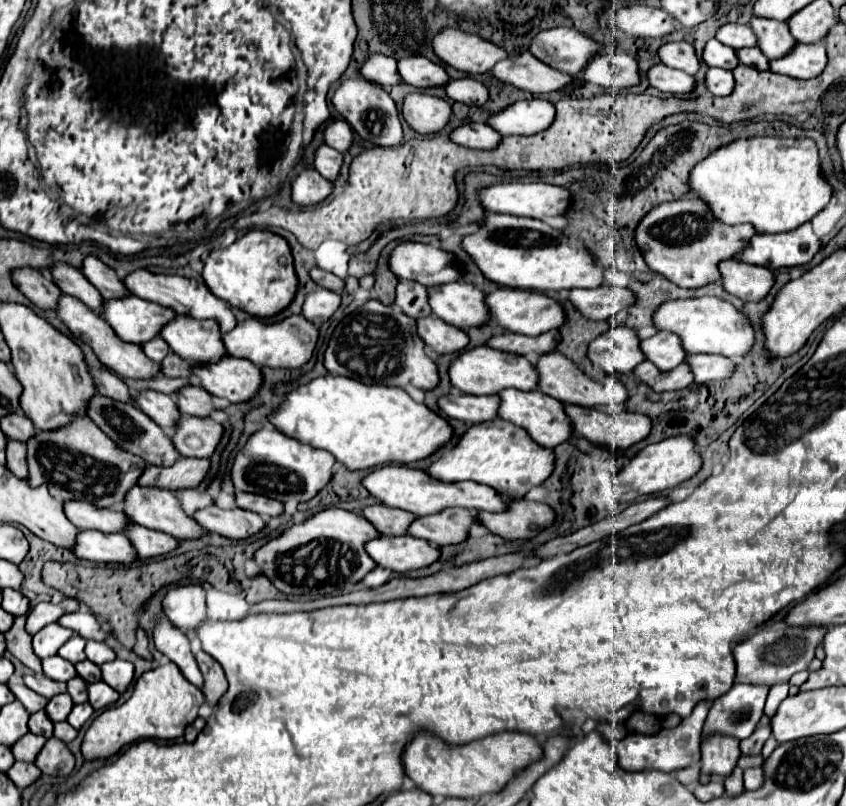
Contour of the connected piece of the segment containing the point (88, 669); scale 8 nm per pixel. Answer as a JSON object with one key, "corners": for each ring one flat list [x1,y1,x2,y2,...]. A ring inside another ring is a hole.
{"corners":[[91,661,75,663,75,669,77,669,77,675,83,677,87,683,93,683,93,681,101,679,101,669,95,663,91,663]]}

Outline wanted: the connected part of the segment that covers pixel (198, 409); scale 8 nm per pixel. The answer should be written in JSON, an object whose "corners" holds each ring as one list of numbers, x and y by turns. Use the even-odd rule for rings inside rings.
{"corners":[[185,385,177,391,177,407,183,415,197,415,207,417,207,413,213,409,211,395,203,387]]}

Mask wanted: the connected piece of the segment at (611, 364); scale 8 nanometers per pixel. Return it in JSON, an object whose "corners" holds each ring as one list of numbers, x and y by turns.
{"corners":[[621,325,595,337,589,343,587,357,595,367,611,375,627,375,645,359,637,333]]}

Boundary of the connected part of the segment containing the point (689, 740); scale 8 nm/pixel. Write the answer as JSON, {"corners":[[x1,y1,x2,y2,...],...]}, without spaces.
{"corners":[[703,701,703,703,697,703,695,709,691,711,691,715,683,717,681,723,677,727,673,727,673,729,661,729,661,731,657,731,653,735,629,733,625,739,615,743,615,751,617,751,621,767,627,769,627,771,651,771,651,769,657,769,657,771,671,773,673,769,683,769,689,763,699,761,699,757,701,757,701,751,699,751,701,729,703,729,707,711,709,711,709,703]]}

